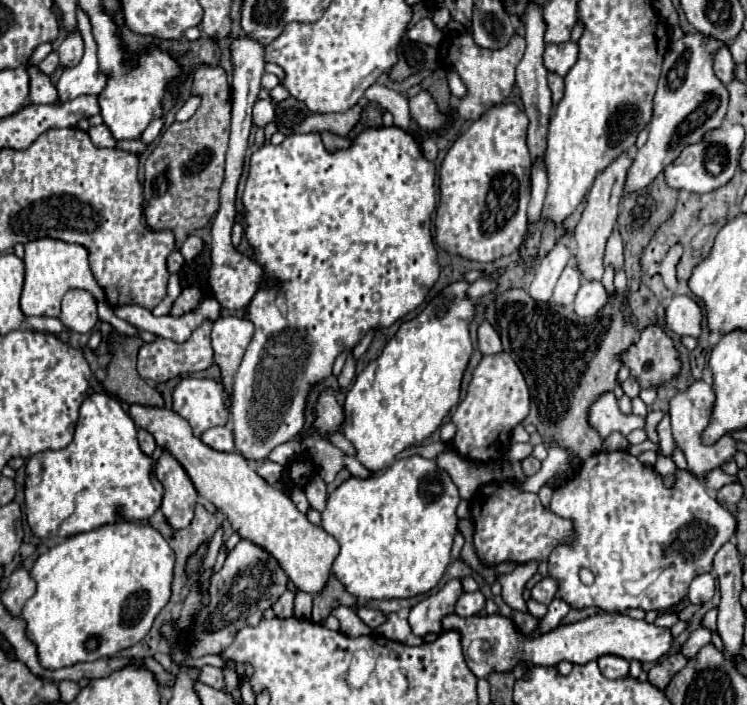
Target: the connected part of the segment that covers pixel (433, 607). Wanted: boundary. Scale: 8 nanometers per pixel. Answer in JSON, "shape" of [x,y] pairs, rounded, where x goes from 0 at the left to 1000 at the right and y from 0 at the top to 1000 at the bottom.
{"shape":[[[604,823],[598,826],[585,843],[577,843],[574,848],[564,851],[558,860],[548,868],[548,885],[556,902],[569,902],[572,896],[590,896],[590,877],[596,871],[606,868],[609,851],[620,843],[617,826]]]}

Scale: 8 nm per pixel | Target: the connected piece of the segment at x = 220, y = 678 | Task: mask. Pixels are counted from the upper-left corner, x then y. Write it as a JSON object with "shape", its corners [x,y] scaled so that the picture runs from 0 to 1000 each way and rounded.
{"shape":[[[272,945],[266,953],[266,967],[282,973],[282,976],[301,976],[301,956],[296,948],[285,948],[285,945]]]}

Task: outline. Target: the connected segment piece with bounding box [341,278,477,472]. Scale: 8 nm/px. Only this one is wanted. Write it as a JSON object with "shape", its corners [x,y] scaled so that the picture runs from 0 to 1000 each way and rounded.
{"shape":[[[614,394],[596,406],[553,454],[545,454],[534,462],[531,474],[515,488],[510,505],[494,516],[473,542],[470,553],[462,565],[462,601],[459,616],[478,635],[478,652],[483,652],[497,670],[507,670],[518,664],[529,644],[550,630],[566,630],[601,587],[606,576],[614,570],[620,528],[625,525],[628,508],[633,502],[633,482],[628,462],[639,443],[639,428],[625,420],[631,400]]]}

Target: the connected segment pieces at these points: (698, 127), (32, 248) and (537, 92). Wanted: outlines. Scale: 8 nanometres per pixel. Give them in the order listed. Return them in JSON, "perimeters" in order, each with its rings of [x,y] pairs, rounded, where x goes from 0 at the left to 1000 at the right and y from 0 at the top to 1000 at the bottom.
{"perimeters":[[[[920,45],[914,54],[898,62],[896,74],[890,77],[885,113],[877,130],[869,199],[853,213],[853,221],[839,244],[837,270],[845,272],[863,267],[882,244],[890,241],[890,235],[896,235],[896,230],[901,230],[901,224],[906,224],[906,218],[912,218],[920,204],[936,201],[944,184],[965,179],[976,148],[976,130],[954,102],[954,82],[968,65],[971,60],[938,45]]],[[[52,338],[33,346],[33,403],[28,417],[28,440],[33,448],[79,448],[82,423],[90,411],[119,411],[130,426],[138,426],[138,411],[127,400],[119,377],[119,357],[111,349],[71,338]]],[[[708,9],[703,17],[703,57],[705,57],[705,71],[700,85],[692,94],[692,122],[697,125],[697,142],[703,150],[703,162],[708,167],[708,184],[705,184],[705,207],[711,216],[711,227],[730,227],[730,207],[732,207],[732,179],[735,167],[740,159],[740,142],[738,142],[738,128],[732,122],[732,96],[727,91],[727,45],[730,45],[730,31],[724,23],[724,14],[719,9]]]]}

